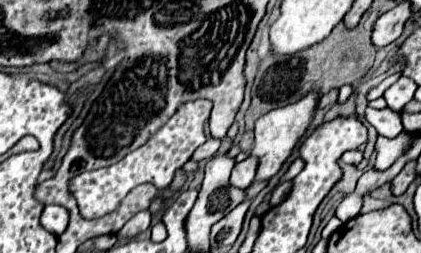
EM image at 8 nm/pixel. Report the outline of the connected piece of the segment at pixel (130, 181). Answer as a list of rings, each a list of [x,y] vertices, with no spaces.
[[[209,100],[185,102],[167,120],[167,124],[159,132],[155,132],[141,148],[129,152],[123,160],[111,164],[109,168],[83,172],[83,174],[77,174],[75,178],[71,178],[69,190],[71,190],[73,198],[77,200],[81,216],[93,220],[93,218],[101,218],[101,216],[109,214],[118,207],[131,188],[145,184],[145,182],[151,182],[159,190],[165,190],[171,184],[175,170],[181,168],[191,158],[193,150],[207,140],[205,138],[205,122],[209,118],[209,112],[211,112]]]

